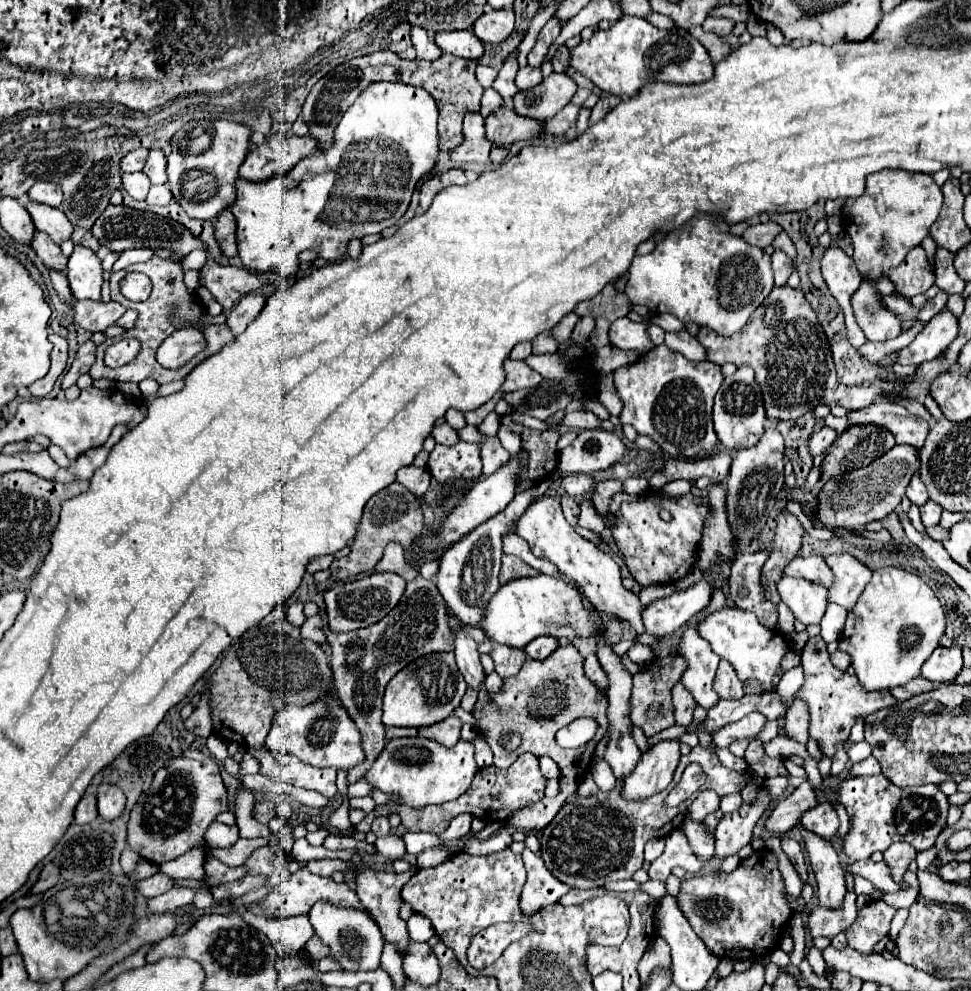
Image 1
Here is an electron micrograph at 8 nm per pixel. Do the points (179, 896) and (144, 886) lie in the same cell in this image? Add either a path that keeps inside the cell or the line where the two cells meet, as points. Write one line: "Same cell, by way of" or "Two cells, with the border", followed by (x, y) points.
Two cells, with the border (147, 899), (158, 897), (160, 895), (168, 893), (176, 886)

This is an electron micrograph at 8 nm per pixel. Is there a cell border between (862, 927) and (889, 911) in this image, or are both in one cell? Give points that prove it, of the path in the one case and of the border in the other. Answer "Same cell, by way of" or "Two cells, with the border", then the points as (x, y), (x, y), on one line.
Same cell, by way of (879, 907)

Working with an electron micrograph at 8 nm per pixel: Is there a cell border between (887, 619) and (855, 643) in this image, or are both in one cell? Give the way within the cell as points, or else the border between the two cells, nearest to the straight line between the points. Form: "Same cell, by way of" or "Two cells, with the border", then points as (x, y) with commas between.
Same cell, by way of (876, 630), (863, 645)

